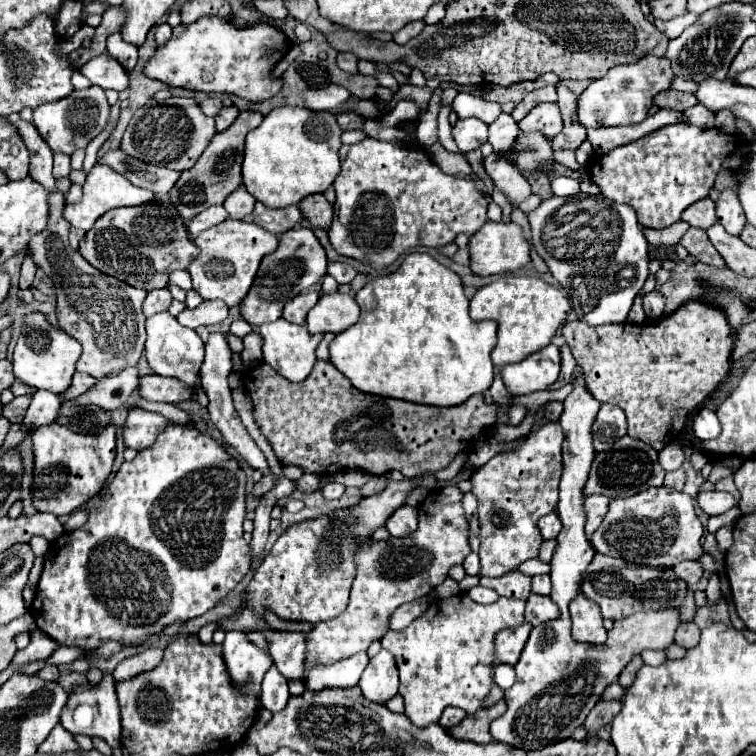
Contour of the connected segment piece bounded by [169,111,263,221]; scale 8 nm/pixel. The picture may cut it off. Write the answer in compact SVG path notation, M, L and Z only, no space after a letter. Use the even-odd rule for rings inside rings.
M241 111L239 117L235 119L235 123L229 129L217 133L211 139L211 143L201 153L201 157L197 159L197 163L191 169L187 169L187 171L181 173L177 185L169 191L169 197L171 197L173 205L177 205L177 211L181 213L181 217L185 221L191 221L195 215L199 215L201 211L209 209L211 205L223 205L225 199L241 185L241 161L243 161L245 137L261 121L263 121L261 113Z

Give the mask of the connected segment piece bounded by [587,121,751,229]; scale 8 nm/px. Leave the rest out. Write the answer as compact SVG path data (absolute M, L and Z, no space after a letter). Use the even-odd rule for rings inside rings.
M681 121L675 125L667 125L663 129L657 129L629 145L617 147L613 151L609 151L607 155L593 155L587 163L587 169L589 169L593 183L601 189L601 193L607 199L611 199L615 203L627 203L637 211L637 221L641 227L665 229L665 227L681 221L681 213L689 205L709 197L715 177L721 171L741 169L743 163L749 159L749 153L751 153L751 143L747 139L743 139L741 135L727 135L715 127L701 129L697 125Z

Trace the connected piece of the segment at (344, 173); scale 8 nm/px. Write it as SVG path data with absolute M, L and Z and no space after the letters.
M367 137L357 145L343 145L339 155L341 173L333 183L337 193L335 219L329 229L329 241L339 255L357 259L373 269L385 269L411 247L443 247L453 243L459 233L473 235L487 221L487 199L475 189L473 179L445 175L423 147L419 150Z

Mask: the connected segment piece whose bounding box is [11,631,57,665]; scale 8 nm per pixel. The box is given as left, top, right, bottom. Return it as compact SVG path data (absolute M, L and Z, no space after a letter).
M33 631L31 633L31 643L25 649L17 651L11 665L27 665L27 663L33 663L37 659L47 659L47 657L51 657L51 653L55 649L57 649L57 641L49 639L41 631Z

